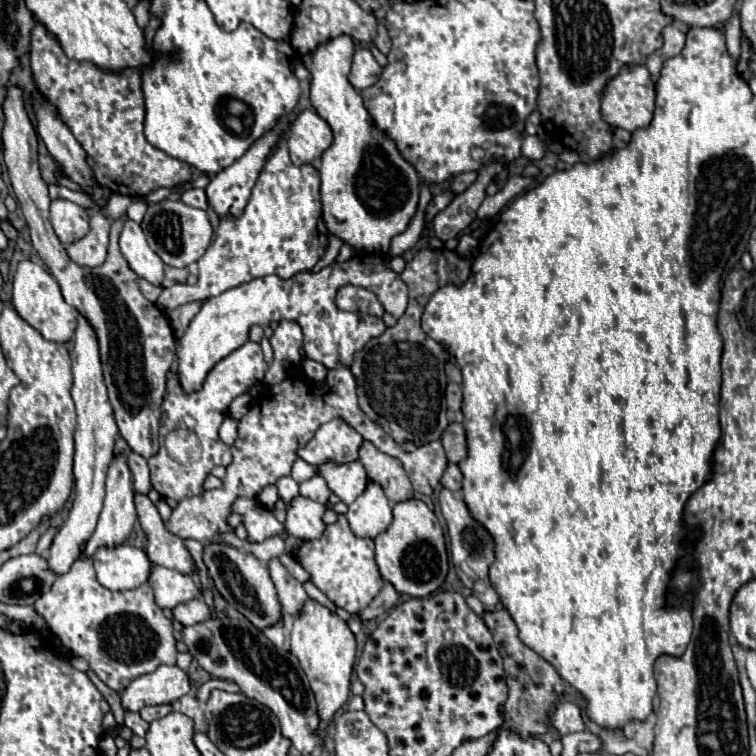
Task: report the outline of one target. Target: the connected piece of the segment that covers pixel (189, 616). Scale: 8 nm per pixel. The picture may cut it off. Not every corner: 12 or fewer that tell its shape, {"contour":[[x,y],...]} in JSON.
{"contour":[[204,600],[178,604],[172,612],[184,626],[210,618]]}

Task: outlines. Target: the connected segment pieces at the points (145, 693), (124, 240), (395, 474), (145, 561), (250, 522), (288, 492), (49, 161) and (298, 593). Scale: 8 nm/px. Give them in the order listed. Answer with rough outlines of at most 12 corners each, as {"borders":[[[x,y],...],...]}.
{"borders":[[[160,666],[120,692],[124,710],[172,704],[190,694],[178,666]],[[128,220],[120,250],[130,268],[154,286],[164,262],[148,248],[142,228]],[[364,440],[358,450],[368,478],[392,504],[414,496],[398,458]],[[100,548],[94,568],[110,590],[148,582],[152,562],[142,548]],[[240,498],[250,542],[276,536],[284,526],[258,500]],[[290,476],[276,482],[280,498],[290,504],[298,496],[298,484]],[[40,156],[40,172],[46,184],[56,182],[56,162]],[[276,558],[268,562],[282,610],[296,616],[306,590]]]}

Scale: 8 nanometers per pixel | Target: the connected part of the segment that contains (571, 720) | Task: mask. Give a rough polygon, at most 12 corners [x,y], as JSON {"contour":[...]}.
{"contour":[[558,702],[552,726],[564,736],[582,732],[580,708],[574,702]]}

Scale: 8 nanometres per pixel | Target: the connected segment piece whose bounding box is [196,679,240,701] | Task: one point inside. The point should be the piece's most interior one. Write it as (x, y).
(204, 691)

